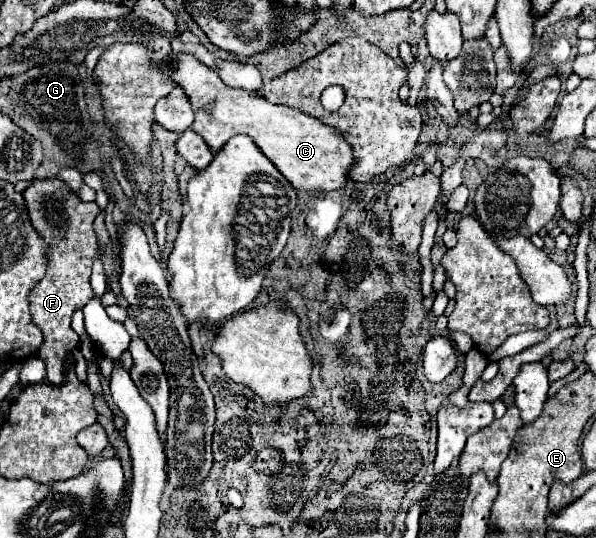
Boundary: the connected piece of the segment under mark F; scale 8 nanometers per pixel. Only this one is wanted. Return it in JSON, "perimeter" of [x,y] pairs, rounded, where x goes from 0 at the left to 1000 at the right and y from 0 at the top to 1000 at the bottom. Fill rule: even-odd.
{"perimeter":[[[96,329],[52,336],[49,348],[39,355],[39,370],[45,377],[55,426],[69,437],[69,444],[82,463],[79,507],[102,507],[102,515],[69,519],[49,545],[55,600],[72,615],[72,638],[55,660],[76,675],[82,712],[99,716],[109,697],[112,660],[133,638],[129,619],[119,612],[119,586],[129,571],[139,571],[143,559],[149,559],[153,545],[149,515],[166,459],[156,429],[156,411],[166,396],[166,385],[163,377],[133,374],[126,355]]]}

